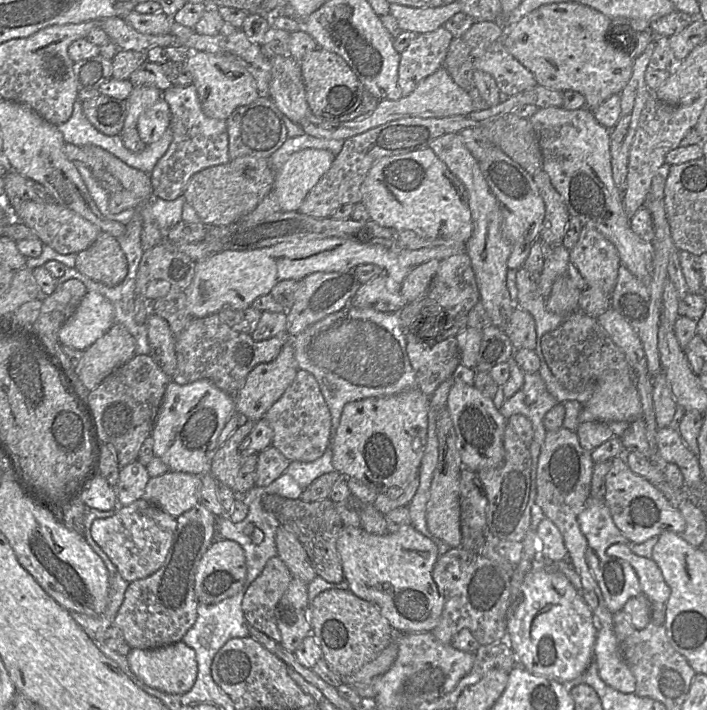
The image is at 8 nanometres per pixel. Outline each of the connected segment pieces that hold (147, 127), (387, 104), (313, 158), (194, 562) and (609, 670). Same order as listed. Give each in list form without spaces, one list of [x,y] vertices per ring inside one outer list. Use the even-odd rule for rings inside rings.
[[[160,97],[146,109],[138,119],[136,126],[141,140],[146,144],[157,142],[170,125],[171,112],[168,103]]]
[[[440,67],[433,74],[422,80],[417,88],[408,96],[402,96],[398,100],[380,100],[378,106],[367,114],[353,120],[344,122],[329,122],[315,117],[312,113],[299,121],[304,133],[317,138],[328,140],[346,140],[352,136],[364,133],[372,128],[387,122],[402,118],[442,118],[457,115],[468,115],[474,111],[474,106],[468,92],[459,87],[452,79],[449,72]]]
[[[303,149],[292,154],[280,169],[275,170],[272,191],[276,196],[281,211],[299,211],[303,200],[320,178],[328,171],[334,158],[335,155],[328,150]]]
[[[201,503],[176,518],[177,529],[163,565],[152,575],[131,582],[114,618],[132,649],[153,649],[183,640],[197,619],[195,575],[201,558],[217,539],[216,515]]]
[[[599,629],[594,658],[601,679],[622,693],[634,693],[636,680],[620,651],[614,629]]]

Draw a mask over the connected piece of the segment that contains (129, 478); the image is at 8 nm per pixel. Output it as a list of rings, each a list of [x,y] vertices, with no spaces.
[[[138,460],[121,467],[115,487],[119,505],[126,506],[142,499],[149,479],[146,467]]]

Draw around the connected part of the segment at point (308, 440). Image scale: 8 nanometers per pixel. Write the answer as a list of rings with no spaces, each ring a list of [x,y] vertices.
[[[298,369],[292,384],[266,412],[265,419],[273,430],[272,445],[289,461],[313,462],[331,444],[331,414],[316,378]]]

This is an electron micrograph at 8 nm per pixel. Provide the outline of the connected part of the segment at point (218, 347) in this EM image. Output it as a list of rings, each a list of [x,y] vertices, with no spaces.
[[[217,314],[194,318],[176,337],[176,369],[171,379],[179,385],[205,379],[235,398],[249,372],[258,364],[274,360],[281,348],[290,343],[290,339],[287,333],[282,333],[267,340],[256,341],[249,334],[233,330]]]

